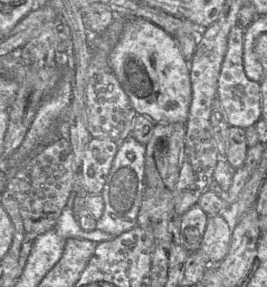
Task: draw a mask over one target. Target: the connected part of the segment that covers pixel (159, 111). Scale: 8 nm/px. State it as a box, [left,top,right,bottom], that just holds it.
[109,18,192,124]

